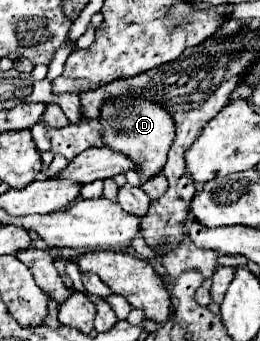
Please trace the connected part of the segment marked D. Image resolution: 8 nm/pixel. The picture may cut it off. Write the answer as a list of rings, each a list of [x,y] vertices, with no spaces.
[[[124,94],[124,98],[104,100],[100,110],[100,124],[102,124],[102,138],[106,146],[112,150],[124,152],[138,164],[138,176],[144,180],[162,172],[166,154],[170,150],[174,138],[174,122],[168,110],[156,106],[156,102],[148,102],[146,98],[136,98],[136,94]]]

